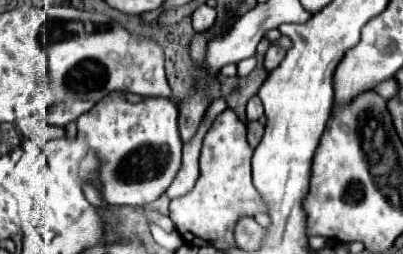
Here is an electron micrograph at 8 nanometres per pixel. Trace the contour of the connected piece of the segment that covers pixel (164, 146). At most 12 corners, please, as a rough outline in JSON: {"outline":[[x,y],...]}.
{"outline":[[114,91],[78,117],[102,197],[144,207],[182,165],[170,99]]}

